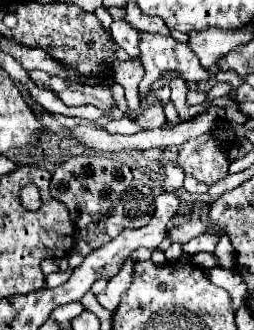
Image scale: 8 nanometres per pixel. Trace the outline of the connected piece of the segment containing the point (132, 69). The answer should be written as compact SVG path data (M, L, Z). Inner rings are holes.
M139 58L129 61L115 60L112 66L112 77L114 81L124 88L125 97L128 102L127 117L136 114L140 107L138 97L138 86L144 76L144 68Z

